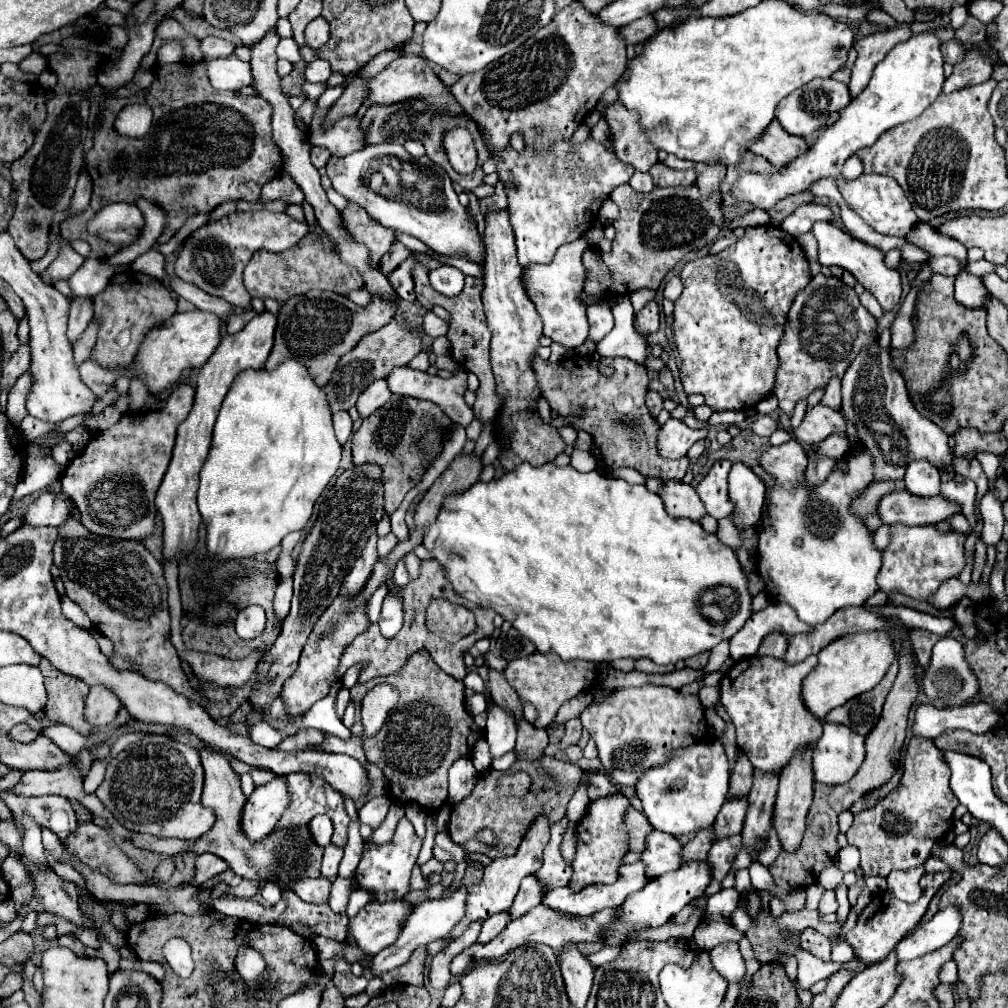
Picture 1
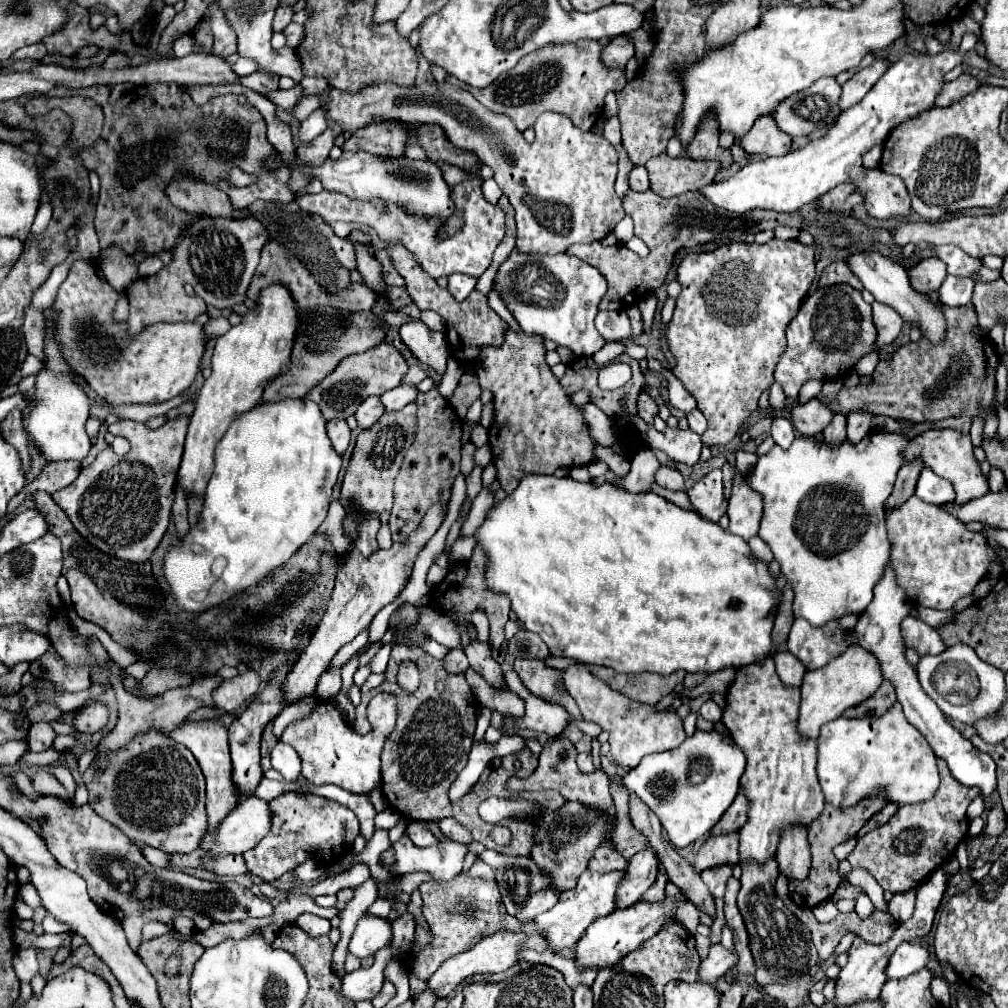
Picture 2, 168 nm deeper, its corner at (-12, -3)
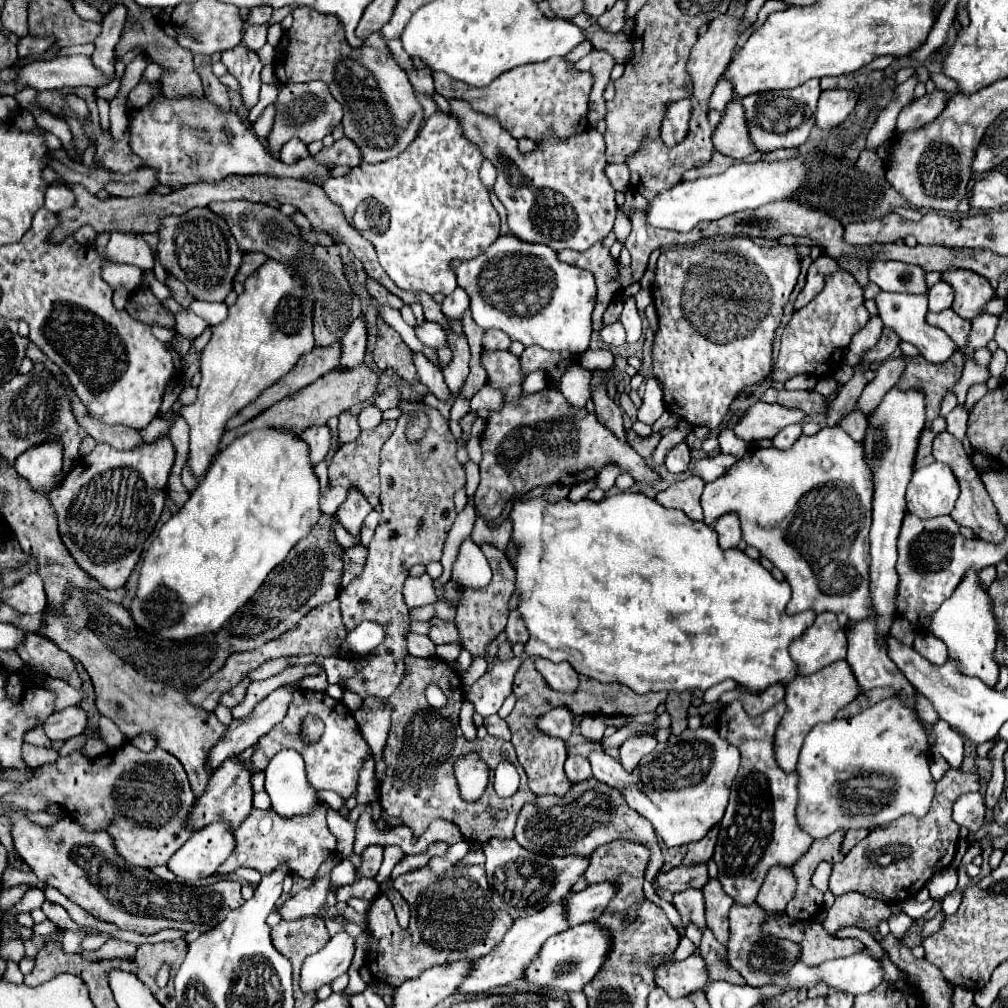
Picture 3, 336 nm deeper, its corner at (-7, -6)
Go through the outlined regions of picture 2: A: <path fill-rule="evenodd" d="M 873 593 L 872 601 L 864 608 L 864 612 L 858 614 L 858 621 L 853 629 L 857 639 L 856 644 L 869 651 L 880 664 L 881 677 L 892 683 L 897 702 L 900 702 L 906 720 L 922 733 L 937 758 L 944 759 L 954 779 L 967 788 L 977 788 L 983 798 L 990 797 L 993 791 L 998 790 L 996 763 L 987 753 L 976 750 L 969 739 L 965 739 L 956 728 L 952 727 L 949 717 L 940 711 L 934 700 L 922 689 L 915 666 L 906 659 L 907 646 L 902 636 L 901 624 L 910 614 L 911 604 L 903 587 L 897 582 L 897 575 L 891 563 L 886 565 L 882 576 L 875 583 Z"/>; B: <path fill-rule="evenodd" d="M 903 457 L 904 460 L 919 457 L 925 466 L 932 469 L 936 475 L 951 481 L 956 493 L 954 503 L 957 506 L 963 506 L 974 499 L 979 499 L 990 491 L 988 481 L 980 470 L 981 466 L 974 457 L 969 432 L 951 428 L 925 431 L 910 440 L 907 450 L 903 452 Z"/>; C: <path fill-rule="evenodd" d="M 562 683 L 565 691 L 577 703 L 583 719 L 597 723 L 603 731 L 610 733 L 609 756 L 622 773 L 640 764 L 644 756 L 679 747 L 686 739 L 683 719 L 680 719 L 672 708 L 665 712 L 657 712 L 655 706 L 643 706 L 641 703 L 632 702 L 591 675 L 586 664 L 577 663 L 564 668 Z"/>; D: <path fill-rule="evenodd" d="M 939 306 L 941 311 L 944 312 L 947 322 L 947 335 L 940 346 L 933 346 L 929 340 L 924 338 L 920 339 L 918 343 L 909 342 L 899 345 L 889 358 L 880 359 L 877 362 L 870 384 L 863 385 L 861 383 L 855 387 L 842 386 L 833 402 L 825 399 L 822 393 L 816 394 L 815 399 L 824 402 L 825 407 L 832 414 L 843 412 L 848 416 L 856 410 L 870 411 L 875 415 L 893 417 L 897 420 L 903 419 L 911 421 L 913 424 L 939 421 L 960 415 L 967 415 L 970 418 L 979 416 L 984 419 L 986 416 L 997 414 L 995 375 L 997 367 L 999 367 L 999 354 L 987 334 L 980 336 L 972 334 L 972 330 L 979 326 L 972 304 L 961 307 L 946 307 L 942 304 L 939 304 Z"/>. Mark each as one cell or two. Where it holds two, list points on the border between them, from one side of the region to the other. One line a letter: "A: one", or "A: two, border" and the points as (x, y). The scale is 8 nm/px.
A: one
B: one
C: one
D: one

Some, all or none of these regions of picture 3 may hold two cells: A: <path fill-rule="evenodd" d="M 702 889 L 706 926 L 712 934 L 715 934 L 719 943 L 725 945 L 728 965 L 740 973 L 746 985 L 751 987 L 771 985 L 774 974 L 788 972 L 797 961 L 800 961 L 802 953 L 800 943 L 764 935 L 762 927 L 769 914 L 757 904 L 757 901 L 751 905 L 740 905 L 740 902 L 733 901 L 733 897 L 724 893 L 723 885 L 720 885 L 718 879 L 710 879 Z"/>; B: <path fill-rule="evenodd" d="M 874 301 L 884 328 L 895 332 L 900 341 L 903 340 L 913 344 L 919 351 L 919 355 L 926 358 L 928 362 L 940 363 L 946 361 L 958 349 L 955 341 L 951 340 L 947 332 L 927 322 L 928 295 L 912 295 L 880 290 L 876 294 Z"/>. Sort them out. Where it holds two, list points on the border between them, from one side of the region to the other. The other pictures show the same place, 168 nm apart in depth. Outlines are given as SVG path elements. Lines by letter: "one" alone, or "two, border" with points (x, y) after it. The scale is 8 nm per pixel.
A: two, border (734, 901), (728, 909), (729, 937), (726, 947)
B: one

